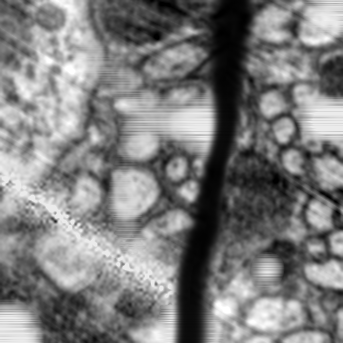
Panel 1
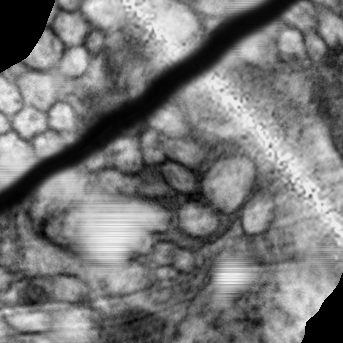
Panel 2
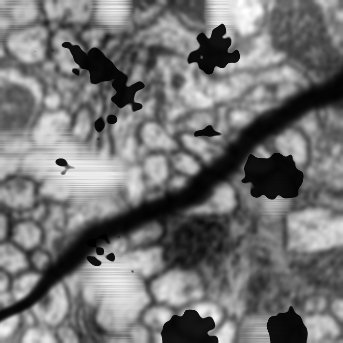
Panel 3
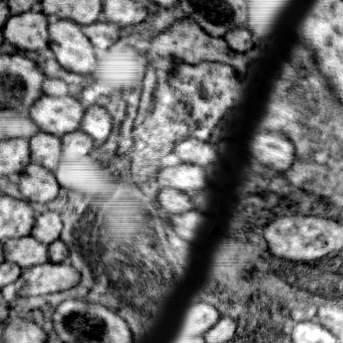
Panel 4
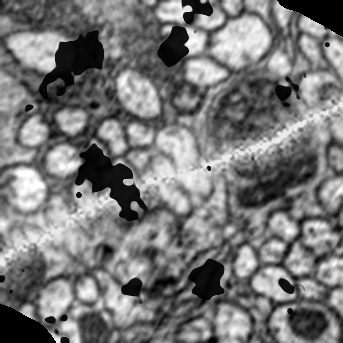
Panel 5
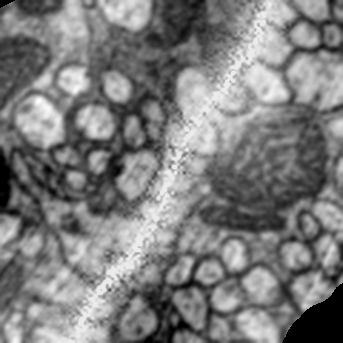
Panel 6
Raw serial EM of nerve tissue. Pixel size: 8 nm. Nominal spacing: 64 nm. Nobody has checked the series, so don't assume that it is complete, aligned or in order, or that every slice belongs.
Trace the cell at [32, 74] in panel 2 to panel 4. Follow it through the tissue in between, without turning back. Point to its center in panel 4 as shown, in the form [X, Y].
[38, 185]

